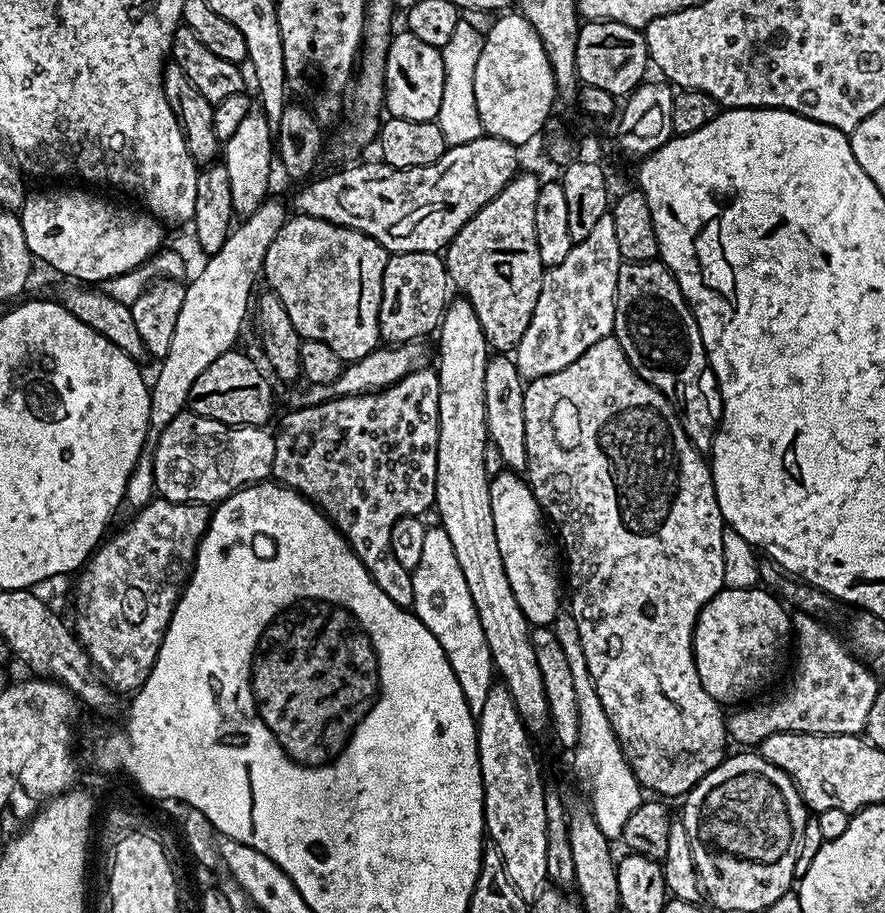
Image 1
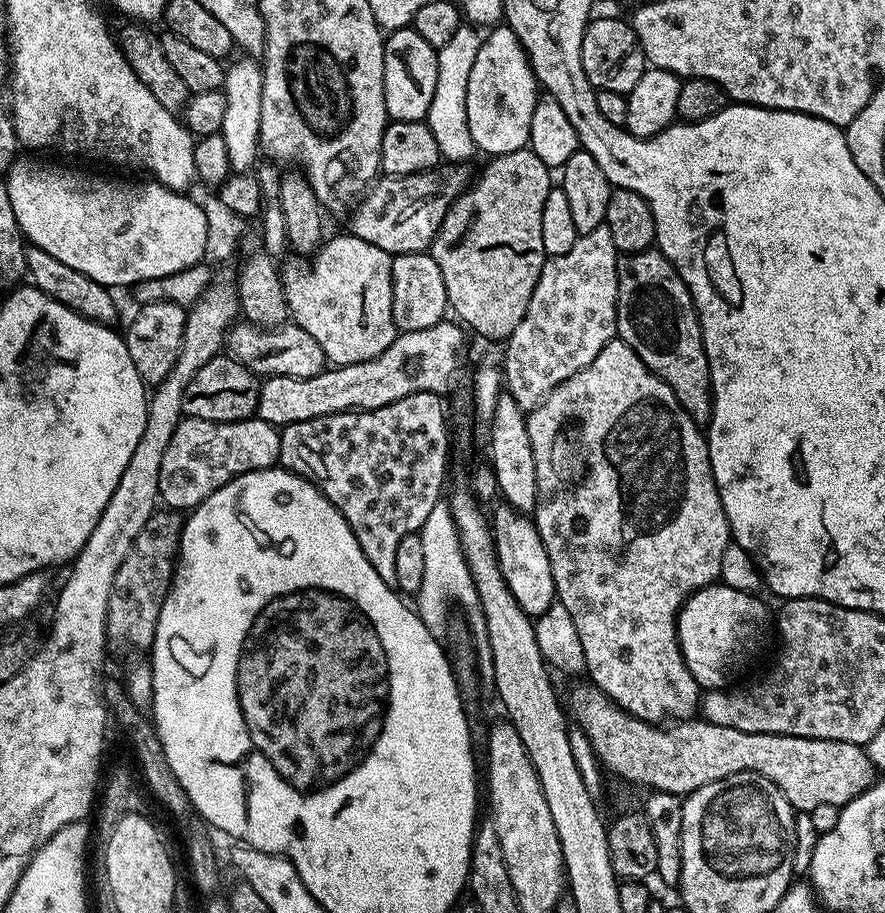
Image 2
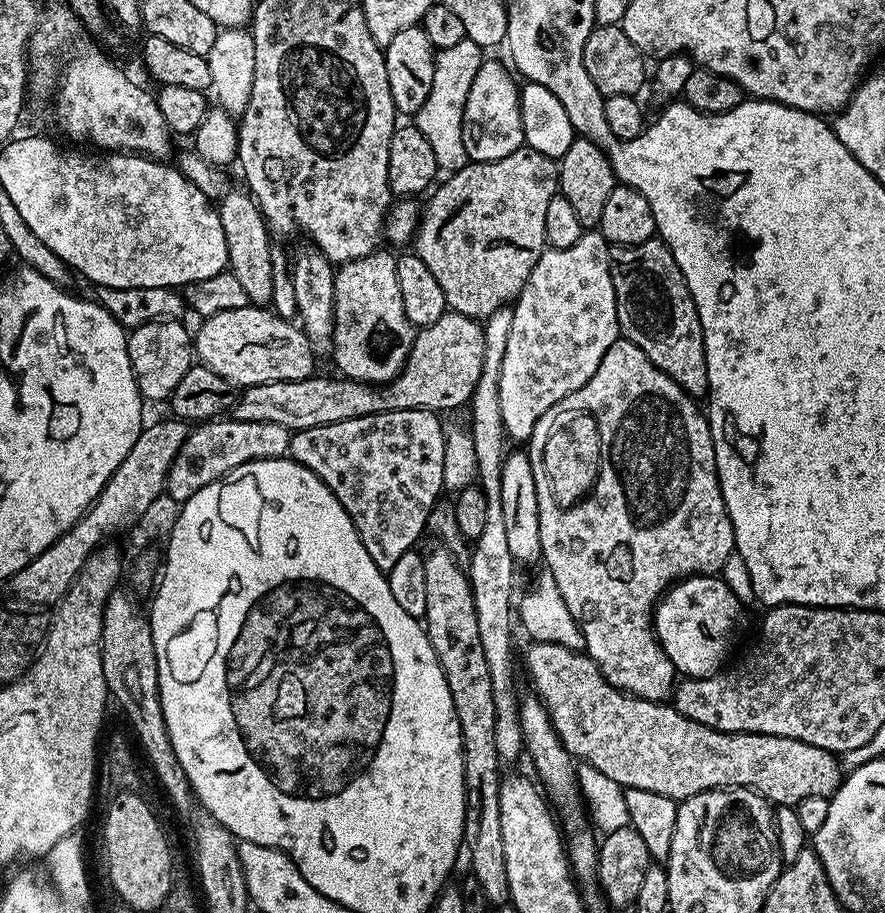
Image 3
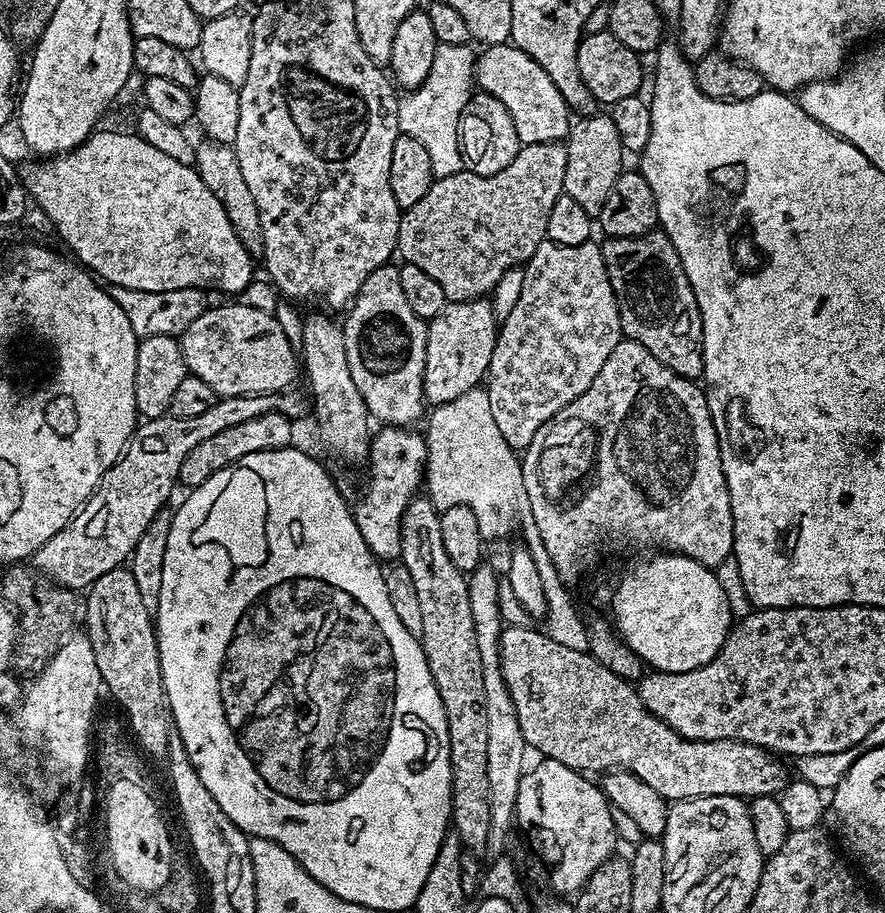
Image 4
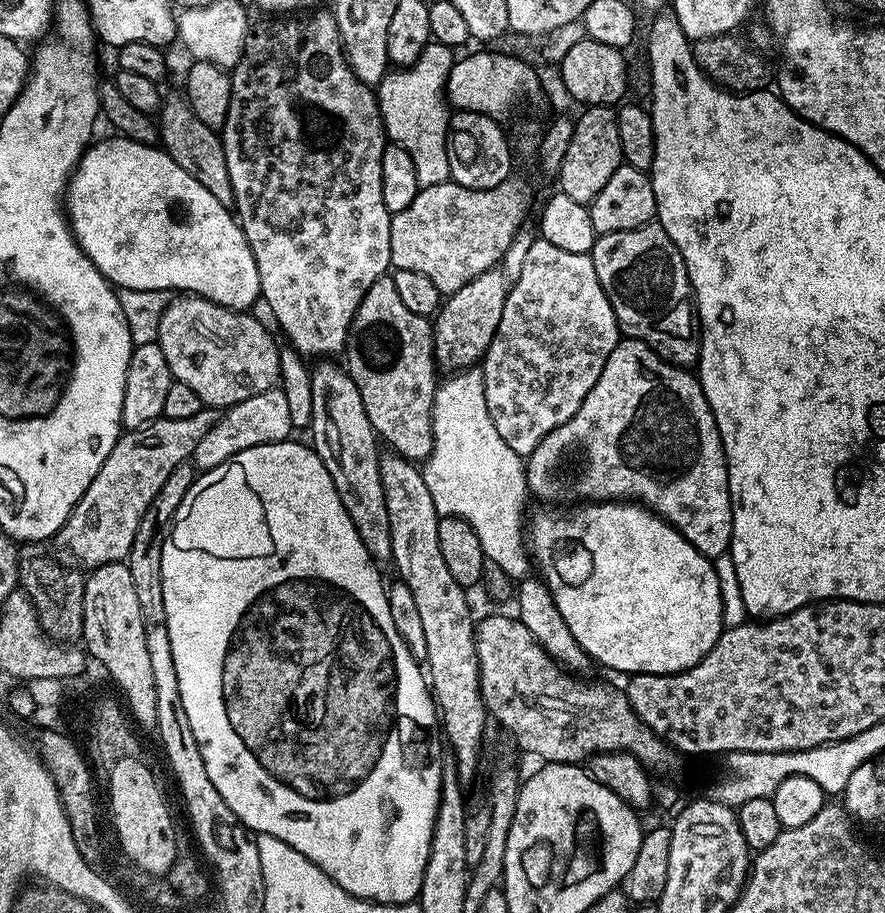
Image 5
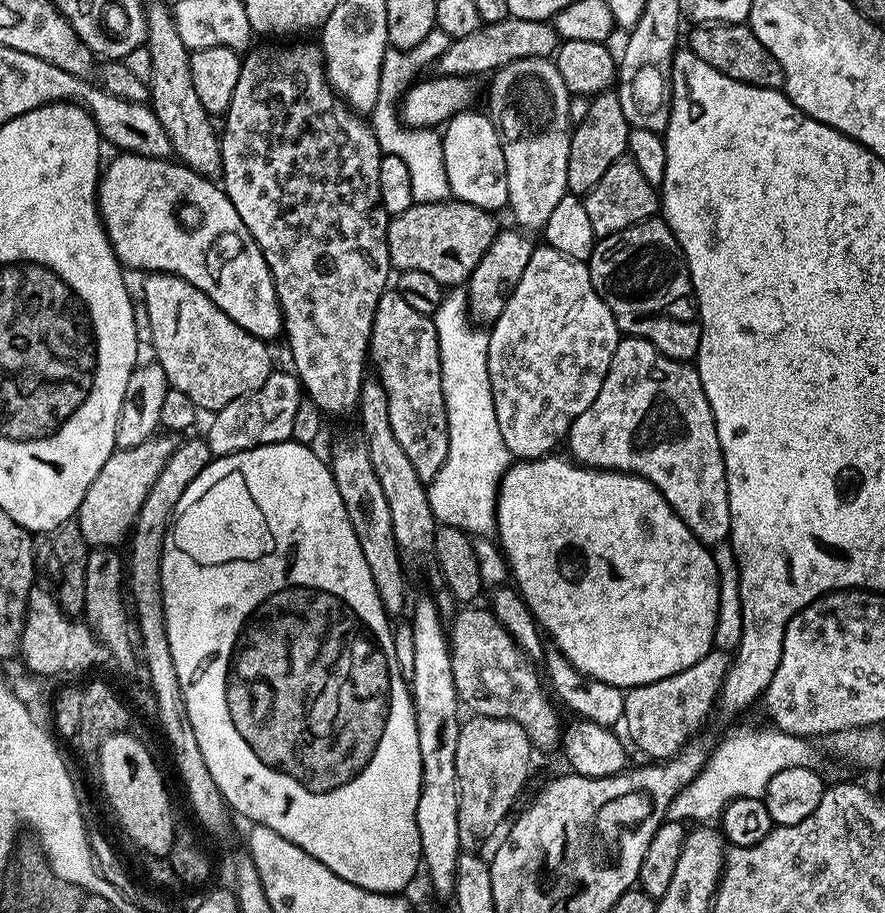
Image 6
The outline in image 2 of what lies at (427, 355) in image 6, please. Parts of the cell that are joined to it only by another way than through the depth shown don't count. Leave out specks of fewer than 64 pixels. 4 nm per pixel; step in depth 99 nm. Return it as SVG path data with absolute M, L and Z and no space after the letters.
M351 234L325 239L311 257L312 265L292 260L283 265L284 293L291 319L322 346L329 365L357 364L378 358L394 342L398 329L392 309L392 253Z

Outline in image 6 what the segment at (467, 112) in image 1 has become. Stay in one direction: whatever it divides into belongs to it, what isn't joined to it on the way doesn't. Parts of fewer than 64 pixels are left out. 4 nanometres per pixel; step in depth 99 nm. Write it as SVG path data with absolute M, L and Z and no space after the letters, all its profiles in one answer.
M438 27L433 28L418 46L410 50L398 51L389 47L384 55L380 71L380 93L378 102L370 113L372 133L378 138L381 153L386 156L397 156L406 162L406 170L410 170L410 190L412 198L418 204L438 204L450 196L450 182L446 178L446 162L444 161L444 141L439 131L431 128L410 128L405 126L398 111L402 97L410 85L421 75L420 71L429 64L435 65L439 57L452 44L453 40Z

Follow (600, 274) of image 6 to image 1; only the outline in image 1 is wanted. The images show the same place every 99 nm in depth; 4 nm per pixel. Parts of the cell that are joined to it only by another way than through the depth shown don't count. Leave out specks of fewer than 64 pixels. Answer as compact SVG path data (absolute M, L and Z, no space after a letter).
M659 259L621 263L612 331L632 369L647 384L657 388L676 409L682 430L686 430L686 438L690 438L690 442L700 453L711 453L716 430L720 426L720 387L716 385L716 376L708 365L708 355L704 349L702 334L698 330L698 322L674 274Z

